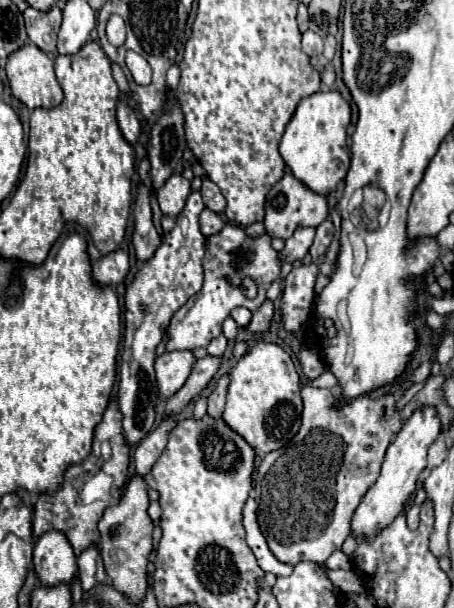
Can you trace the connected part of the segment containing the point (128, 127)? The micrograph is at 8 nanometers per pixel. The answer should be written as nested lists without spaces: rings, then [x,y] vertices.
[[[120,103],[120,105],[118,105],[118,127],[120,127],[124,139],[126,139],[130,145],[136,145],[142,127],[140,127],[138,117],[134,115],[134,111],[132,111],[126,103]]]

